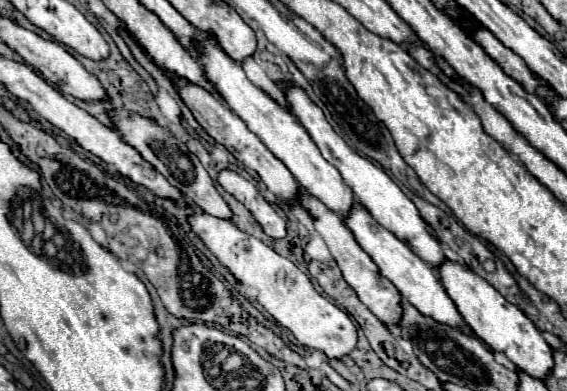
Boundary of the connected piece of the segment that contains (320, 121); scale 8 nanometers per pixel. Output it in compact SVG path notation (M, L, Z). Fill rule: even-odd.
M287 85L287 101L291 107L291 113L301 121L301 125L307 129L307 133L311 135L311 139L317 143L319 151L323 153L323 157L333 163L345 183L353 189L357 201L373 215L373 219L377 219L377 223L381 223L381 227L385 227L387 231L391 231L393 235L397 235L397 239L401 239L403 243L409 245L409 249L421 257L425 263L429 263L433 269L439 269L441 263L445 263L445 253L439 245L439 241L429 233L427 229L427 221L421 217L419 209L415 207L415 203L397 187L397 183L375 163L371 163L367 157L361 157L359 153L355 153L335 131L333 127L327 123L323 111L305 95L303 89Z

